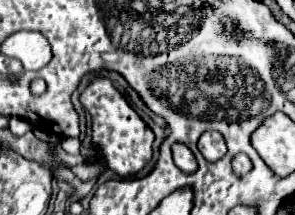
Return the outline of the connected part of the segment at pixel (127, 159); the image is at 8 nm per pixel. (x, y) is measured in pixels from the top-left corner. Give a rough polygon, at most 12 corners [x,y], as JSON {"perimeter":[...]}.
{"perimeter":[[108,78],[82,92],[92,144],[118,176],[152,158],[154,132]]}

